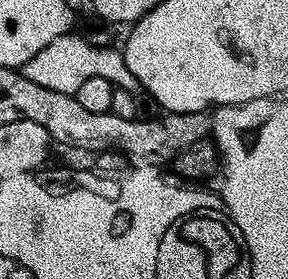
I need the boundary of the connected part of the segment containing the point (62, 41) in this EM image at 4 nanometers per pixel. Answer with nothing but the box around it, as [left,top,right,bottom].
[21,33,140,96]

